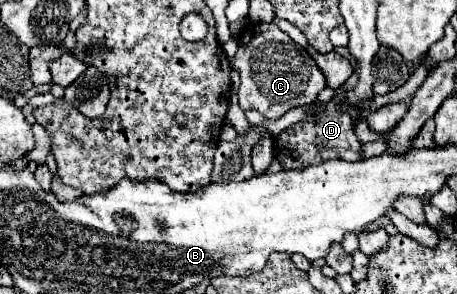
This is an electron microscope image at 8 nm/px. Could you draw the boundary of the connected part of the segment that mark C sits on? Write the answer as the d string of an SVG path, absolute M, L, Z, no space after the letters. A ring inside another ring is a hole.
M251 22L239 36L239 50L231 60L233 70L241 74L237 100L243 110L259 110L265 118L277 120L287 110L309 106L325 88L325 76L305 48L295 44L277 24Z

